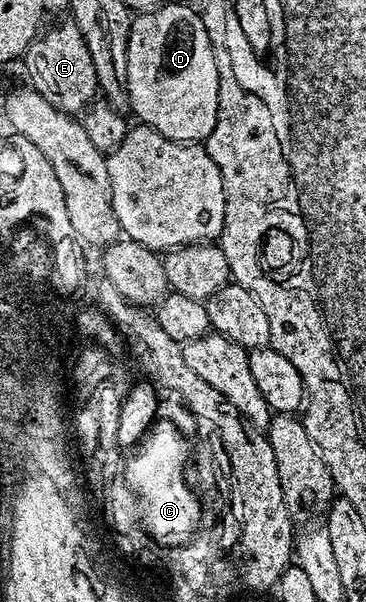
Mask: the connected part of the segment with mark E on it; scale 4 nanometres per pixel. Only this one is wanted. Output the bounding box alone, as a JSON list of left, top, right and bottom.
[23,19,99,115]

